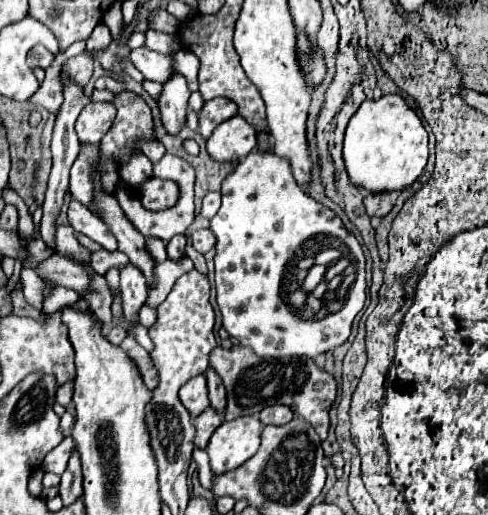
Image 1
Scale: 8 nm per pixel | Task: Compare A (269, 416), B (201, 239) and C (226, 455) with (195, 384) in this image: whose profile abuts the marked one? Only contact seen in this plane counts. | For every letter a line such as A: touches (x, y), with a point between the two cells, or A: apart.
A: apart
B: apart
C: apart

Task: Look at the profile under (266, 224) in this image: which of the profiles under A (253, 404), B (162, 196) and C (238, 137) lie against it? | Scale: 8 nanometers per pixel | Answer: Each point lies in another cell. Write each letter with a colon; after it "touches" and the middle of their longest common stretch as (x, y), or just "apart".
A: touches (274, 357)
B: apart
C: touches (245, 156)

